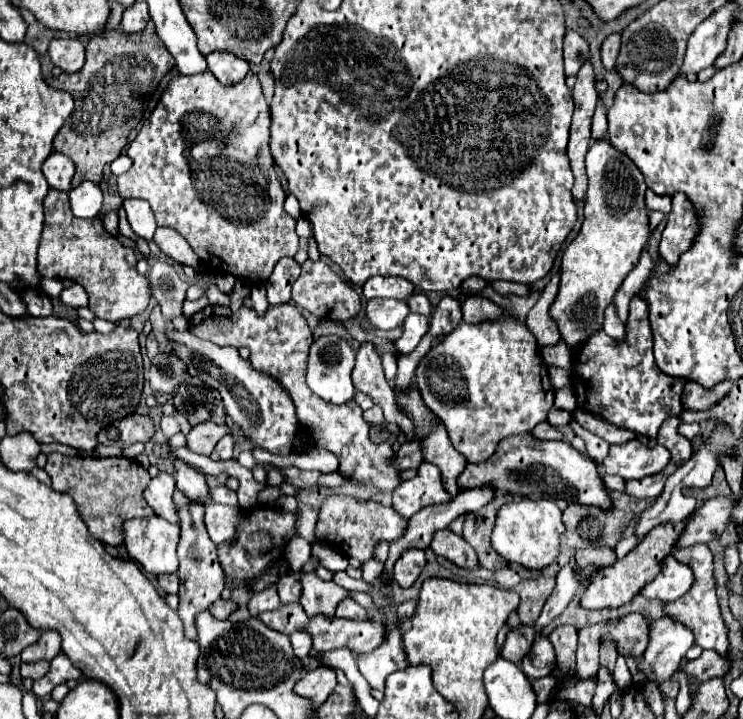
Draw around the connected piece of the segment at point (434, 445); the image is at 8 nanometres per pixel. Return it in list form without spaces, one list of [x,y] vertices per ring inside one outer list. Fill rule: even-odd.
[[[439,424],[423,442],[423,454],[425,460],[433,462],[435,466],[439,466],[441,476],[443,476],[443,486],[449,490],[449,494],[457,496],[459,494],[459,486],[457,486],[457,478],[461,474],[461,470],[465,470],[465,458],[461,458],[457,454],[457,450],[453,450],[451,440],[447,438],[447,430],[443,424]]]

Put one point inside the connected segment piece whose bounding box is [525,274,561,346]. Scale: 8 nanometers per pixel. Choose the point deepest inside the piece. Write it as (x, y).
(540, 325)

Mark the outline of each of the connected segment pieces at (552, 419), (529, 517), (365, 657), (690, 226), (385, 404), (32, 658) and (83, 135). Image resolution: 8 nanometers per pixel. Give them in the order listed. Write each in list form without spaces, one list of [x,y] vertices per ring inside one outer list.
[[[551,408],[549,410],[549,418],[547,418],[547,422],[551,424],[551,426],[555,426],[555,428],[559,428],[559,426],[567,426],[569,422],[571,422],[571,412],[567,412],[567,410],[559,410],[559,408]]]
[[[521,498],[517,502],[509,502],[501,506],[497,514],[497,522],[491,534],[493,548],[509,562],[521,564],[529,570],[543,570],[555,562],[559,556],[559,544],[565,526],[561,522],[561,510],[553,500],[529,500]]]
[[[387,614],[383,622],[389,626],[389,636],[385,638],[385,642],[377,650],[357,656],[359,672],[367,678],[373,690],[385,690],[387,676],[397,670],[407,668],[407,656],[401,646],[401,632],[397,628],[397,616]]]
[[[677,192],[671,196],[671,212],[667,216],[667,226],[663,230],[663,238],[659,244],[659,254],[665,262],[677,264],[681,252],[691,246],[691,240],[697,236],[697,218],[693,214],[693,206],[685,194]]]
[[[361,344],[357,352],[357,364],[353,368],[353,386],[355,390],[367,394],[373,404],[381,406],[385,420],[399,424],[406,433],[407,440],[413,439],[413,420],[397,410],[393,390],[387,384],[381,368],[381,356],[371,344]]]
[[[43,632],[41,638],[29,646],[29,650],[21,652],[23,662],[41,662],[41,660],[53,660],[61,652],[61,638],[57,632]]]
[[[153,24],[139,34],[115,34],[115,30],[105,30],[101,38],[85,40],[85,48],[87,60],[77,74],[45,78],[49,86],[69,92],[75,100],[71,116],[53,140],[53,152],[69,156],[75,164],[73,186],[79,186],[85,180],[93,184],[101,182],[105,164],[111,164],[127,146],[129,134],[141,122],[153,90],[157,90],[165,74],[175,68],[173,56],[165,50]]]

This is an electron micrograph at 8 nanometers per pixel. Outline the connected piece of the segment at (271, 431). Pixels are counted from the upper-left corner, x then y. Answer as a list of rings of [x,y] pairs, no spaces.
[[[167,330],[165,336],[171,344],[171,352],[185,362],[187,374],[209,380],[209,386],[221,394],[227,414],[243,428],[255,446],[271,454],[291,454],[291,440],[299,432],[299,422],[295,418],[293,402],[289,402],[289,396],[281,390],[281,386],[277,386],[277,382],[273,382],[273,378],[257,374],[253,366],[249,366],[249,360],[243,360],[235,348],[215,346],[213,342],[205,342],[195,334],[189,334],[189,330]]]

